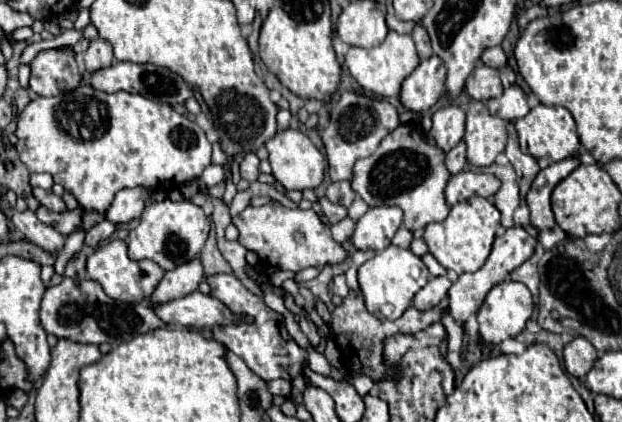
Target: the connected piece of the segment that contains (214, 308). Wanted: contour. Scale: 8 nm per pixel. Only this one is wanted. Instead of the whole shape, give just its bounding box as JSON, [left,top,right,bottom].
[153,291,237,327]

